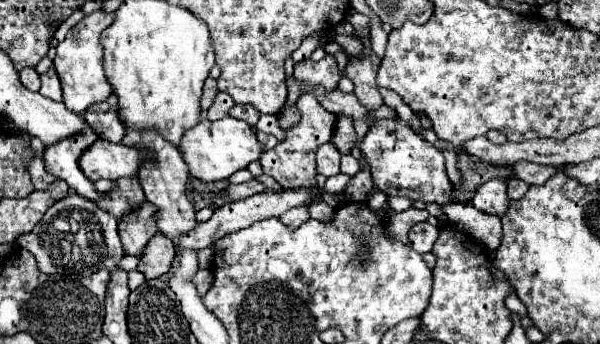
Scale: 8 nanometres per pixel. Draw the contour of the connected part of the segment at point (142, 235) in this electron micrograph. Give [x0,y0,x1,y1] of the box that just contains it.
[118,202,158,258]

